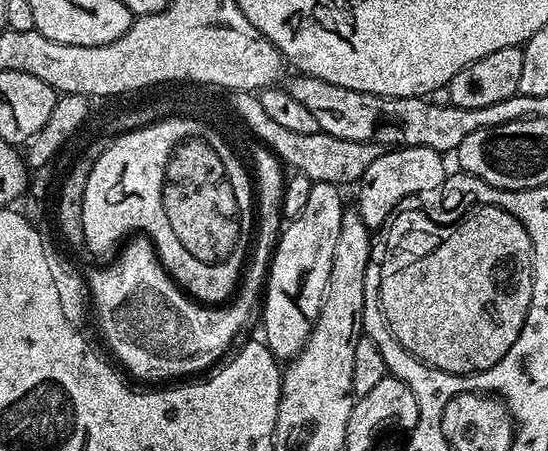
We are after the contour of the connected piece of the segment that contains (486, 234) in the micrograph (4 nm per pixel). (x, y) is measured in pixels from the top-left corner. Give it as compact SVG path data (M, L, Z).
M480 205L427 256L380 277L381 312L394 337L426 364L455 373L475 375L491 369L519 337L532 300L532 240L515 216L499 207Z

